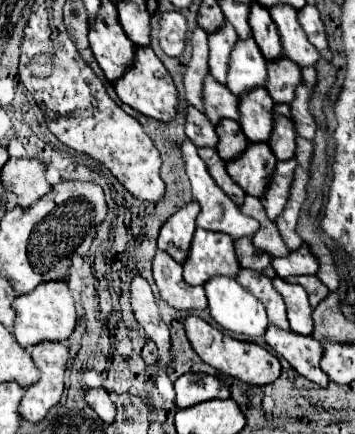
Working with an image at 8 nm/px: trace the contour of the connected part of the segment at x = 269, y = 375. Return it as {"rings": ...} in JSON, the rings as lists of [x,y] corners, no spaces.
{"rings":[[[190,315],[184,321],[184,329],[186,335],[194,347],[194,351],[202,357],[204,363],[212,365],[214,369],[232,375],[244,383],[250,385],[268,385],[272,381],[276,381],[280,377],[280,361],[276,355],[272,355],[268,349],[256,345],[256,343],[248,343],[248,341],[238,341],[230,335],[224,335],[222,331],[218,331],[216,327],[212,327],[210,323],[206,323],[202,317],[198,315]]]}

